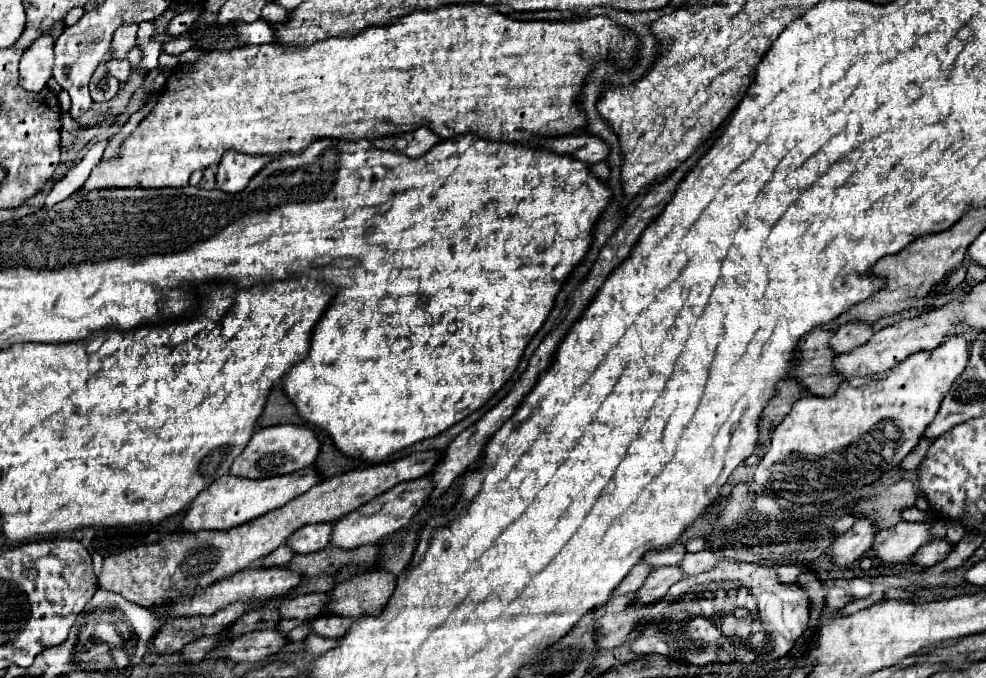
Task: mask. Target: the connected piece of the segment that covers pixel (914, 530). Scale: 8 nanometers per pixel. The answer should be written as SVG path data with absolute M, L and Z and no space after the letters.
M900 520L896 528L878 532L872 550L880 562L886 562L886 564L906 562L912 554L916 554L920 546L932 540L930 534L932 534L930 522Z

